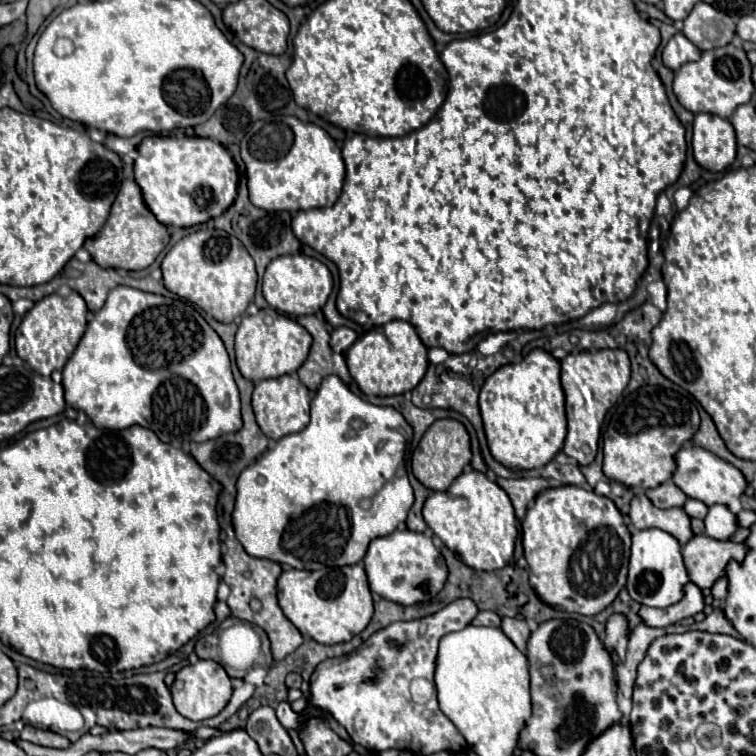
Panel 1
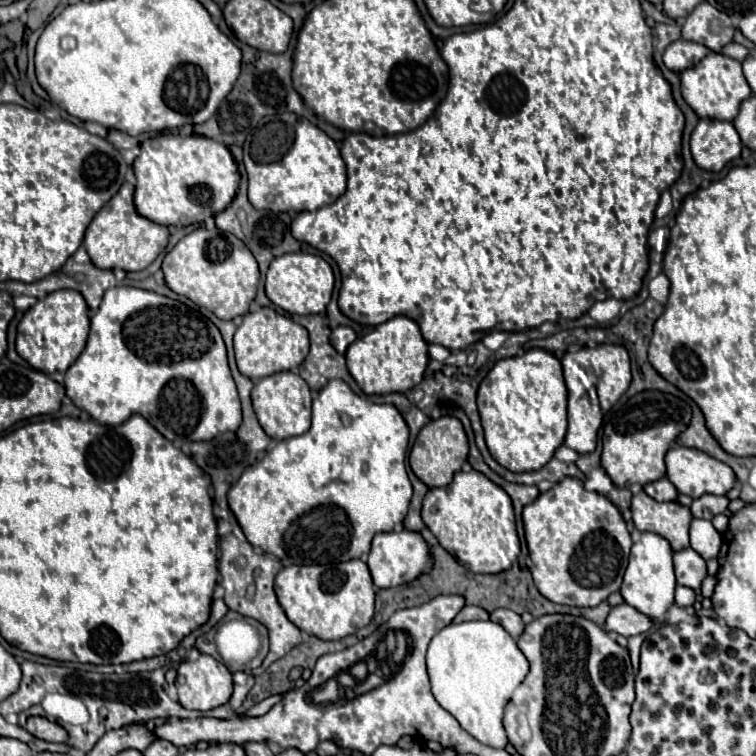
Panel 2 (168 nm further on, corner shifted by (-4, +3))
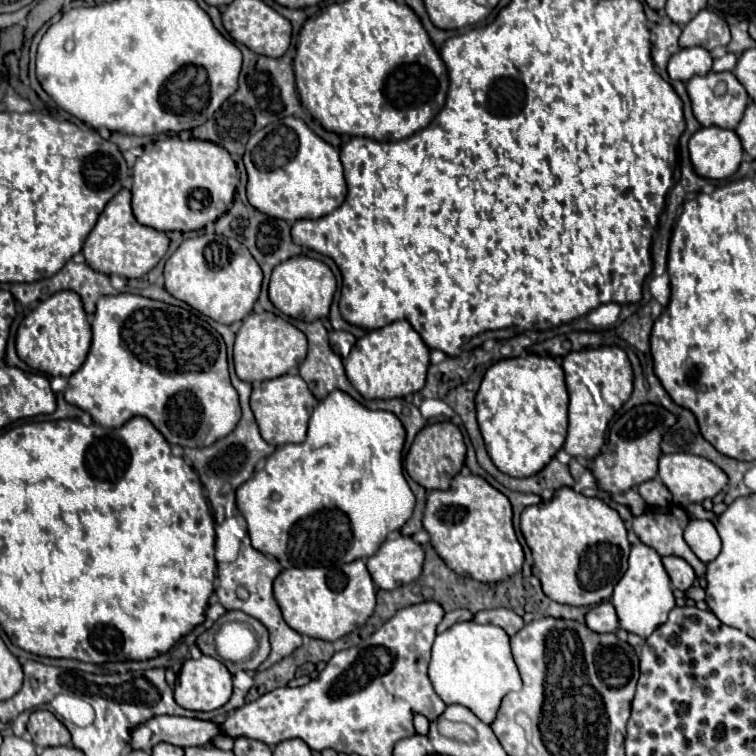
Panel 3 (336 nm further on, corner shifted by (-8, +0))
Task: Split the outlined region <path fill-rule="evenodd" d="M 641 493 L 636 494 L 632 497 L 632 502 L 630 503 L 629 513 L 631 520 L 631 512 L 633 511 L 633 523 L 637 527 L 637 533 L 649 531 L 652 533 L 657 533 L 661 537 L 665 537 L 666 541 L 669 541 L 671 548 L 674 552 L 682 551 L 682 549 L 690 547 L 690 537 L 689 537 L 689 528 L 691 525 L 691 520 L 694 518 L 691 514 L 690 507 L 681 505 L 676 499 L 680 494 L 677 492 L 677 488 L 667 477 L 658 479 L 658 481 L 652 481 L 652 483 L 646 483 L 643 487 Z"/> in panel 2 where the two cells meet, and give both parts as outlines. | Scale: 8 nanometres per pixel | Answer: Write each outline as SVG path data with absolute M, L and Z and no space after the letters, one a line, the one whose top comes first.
M667 477L658 479L658 481L652 481L652 483L646 483L643 489L649 497L659 502L676 501L677 496L680 494Z
M643 490L632 497L630 520L632 511L637 533L649 531L665 537L674 552L690 547L689 528L694 518L690 507L678 501L655 501Z

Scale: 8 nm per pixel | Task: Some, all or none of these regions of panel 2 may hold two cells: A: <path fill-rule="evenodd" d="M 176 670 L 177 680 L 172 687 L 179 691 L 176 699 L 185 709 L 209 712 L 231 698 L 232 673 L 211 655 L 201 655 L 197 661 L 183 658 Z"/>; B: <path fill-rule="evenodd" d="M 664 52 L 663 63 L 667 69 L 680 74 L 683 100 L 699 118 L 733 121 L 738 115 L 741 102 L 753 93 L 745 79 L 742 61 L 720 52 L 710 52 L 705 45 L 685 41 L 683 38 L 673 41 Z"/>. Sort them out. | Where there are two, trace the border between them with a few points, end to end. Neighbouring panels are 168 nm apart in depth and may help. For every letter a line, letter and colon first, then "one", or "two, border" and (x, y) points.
A: one
B: two, border (709, 51), (703, 58), (679, 73)

